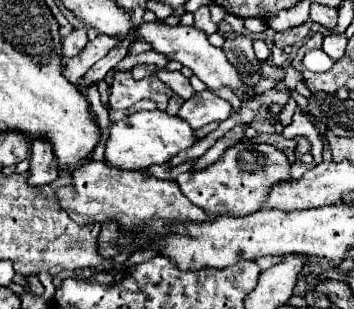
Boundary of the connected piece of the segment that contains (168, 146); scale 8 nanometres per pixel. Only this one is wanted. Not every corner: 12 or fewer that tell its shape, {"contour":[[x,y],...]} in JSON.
{"contour":[[142,110],[110,126],[106,162],[166,164],[196,142],[180,116]]}

